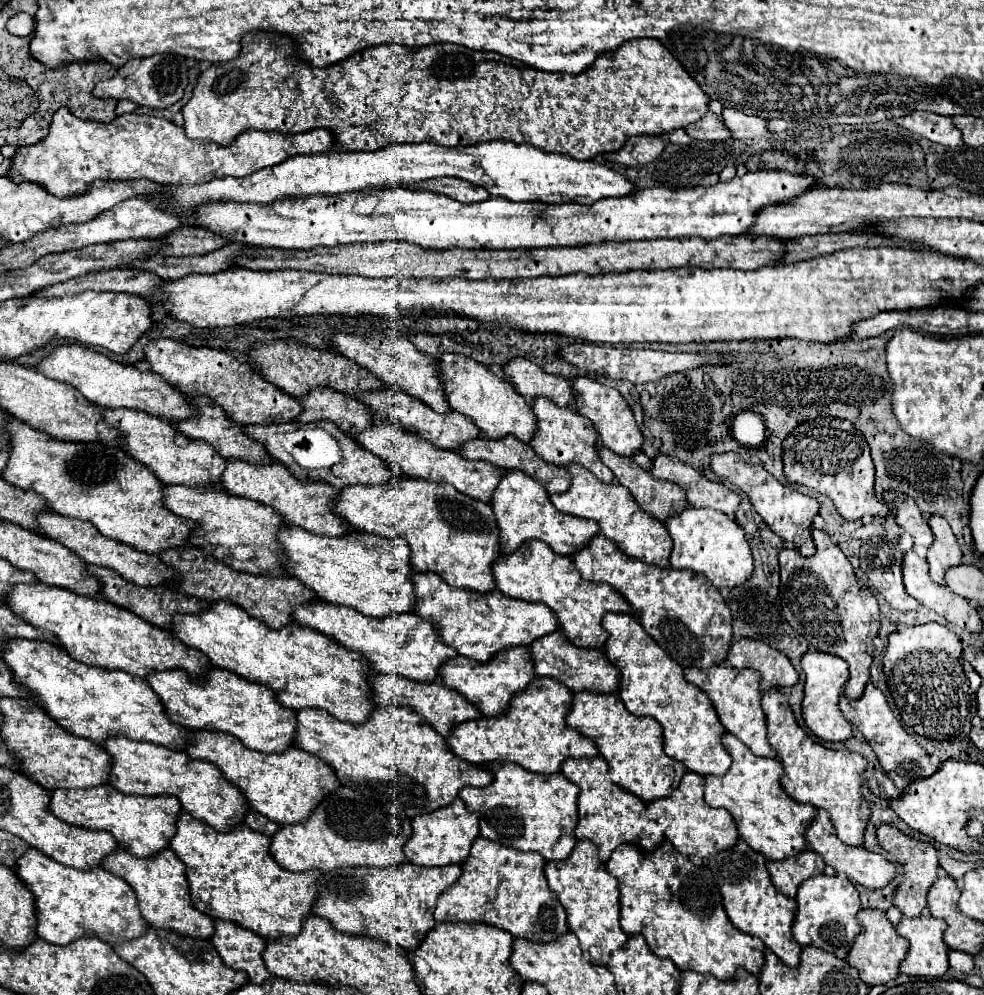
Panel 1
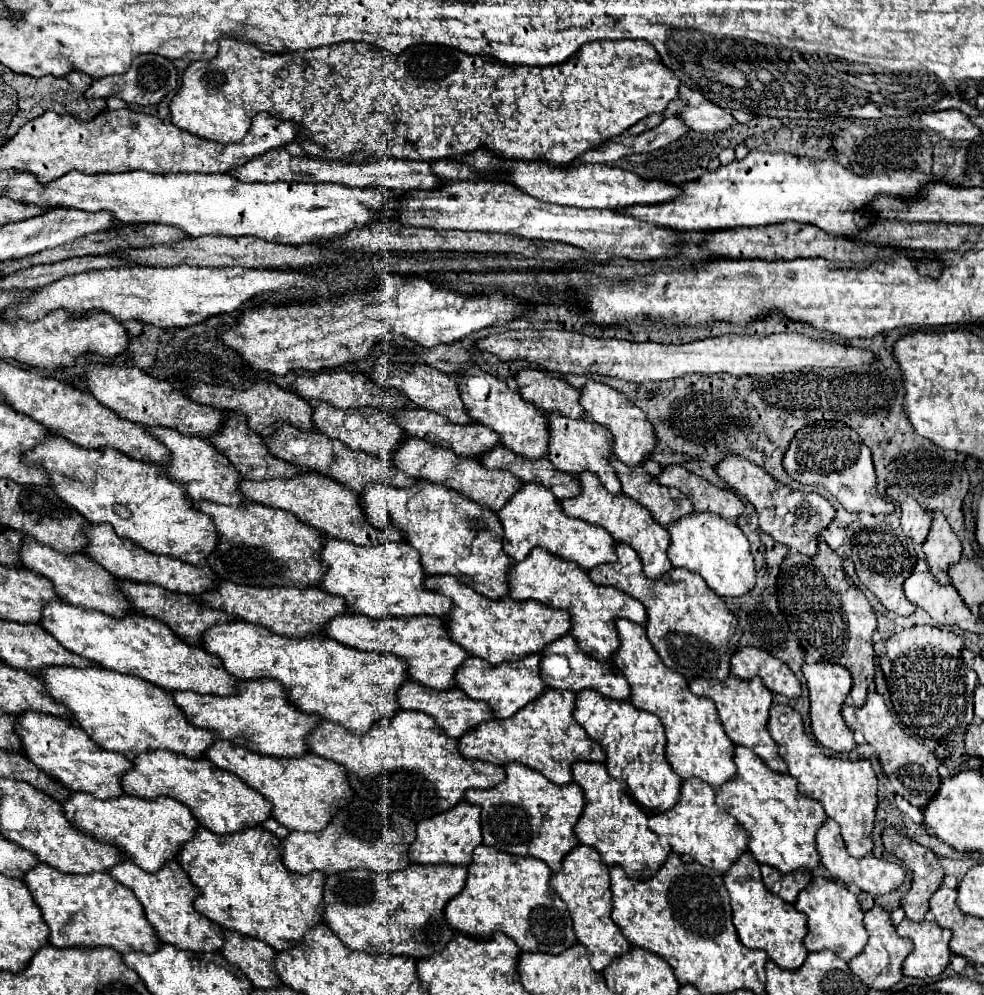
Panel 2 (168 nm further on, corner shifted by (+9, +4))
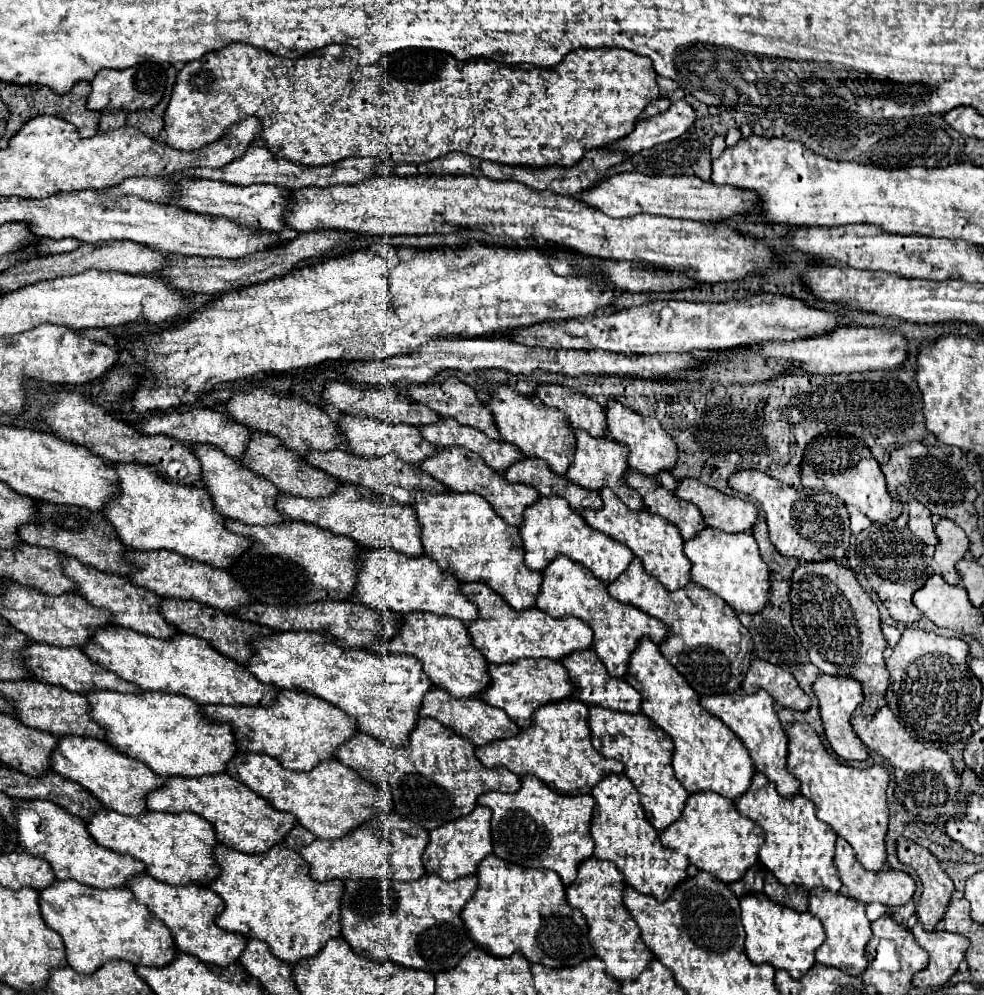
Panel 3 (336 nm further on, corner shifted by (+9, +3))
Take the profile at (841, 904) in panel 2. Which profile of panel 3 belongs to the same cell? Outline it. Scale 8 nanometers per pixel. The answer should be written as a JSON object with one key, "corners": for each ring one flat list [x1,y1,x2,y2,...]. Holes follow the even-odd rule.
{"corners":[[813,889,809,893,809,913,821,919,823,929,827,933,827,939,817,949,817,963,831,965,841,969,847,975,859,977,867,969,867,957,865,957,865,945,871,939,871,921,865,915,865,905,845,897,841,893,831,893,825,889]]}

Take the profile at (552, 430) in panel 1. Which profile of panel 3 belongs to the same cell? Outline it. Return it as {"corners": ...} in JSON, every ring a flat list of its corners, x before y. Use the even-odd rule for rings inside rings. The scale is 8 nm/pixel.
{"corners":[[577,429,575,431,575,437,577,437,577,445,575,445,575,459,567,471,567,479,569,481,575,481,575,485,583,485,585,489,591,489,591,491,599,491,603,487,609,487,613,489,613,493,633,511,643,511,643,501,641,501,641,495,633,489,627,487,625,483,625,473,627,473,627,455,629,455,629,449,617,441,611,441,611,439,595,439,591,437,587,431,581,431]]}

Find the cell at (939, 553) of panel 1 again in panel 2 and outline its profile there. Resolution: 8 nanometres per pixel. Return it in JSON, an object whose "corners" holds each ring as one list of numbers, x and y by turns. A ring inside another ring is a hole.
{"corners":[[933,512,933,526,923,544,923,552,925,552,925,560,927,560,933,576,937,578,937,582,947,584,949,582,947,568,951,564,959,562,961,542,953,534,951,526,947,524,947,520,941,512]]}

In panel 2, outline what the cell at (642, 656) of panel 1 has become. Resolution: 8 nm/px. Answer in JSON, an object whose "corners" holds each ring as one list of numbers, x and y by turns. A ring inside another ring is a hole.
{"corners":[[619,618,615,620,615,626,619,634,619,648,613,652,611,660,625,674,631,686,629,702,635,708,651,712,661,720,667,736,665,758,671,764,671,768,681,778,697,776,707,784,711,784,713,788,727,782,735,774,735,764,733,764,735,746,723,732,713,700,699,698,693,692,689,692,687,680,659,660,659,654,655,652,655,648,651,648,651,642,647,640,645,628,641,624]]}

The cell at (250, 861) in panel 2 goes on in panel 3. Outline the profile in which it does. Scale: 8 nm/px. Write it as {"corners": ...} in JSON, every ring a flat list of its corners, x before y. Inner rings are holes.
{"corners":[[225,845,215,847,215,861,221,867,221,875,209,883,209,887,225,901,225,911,217,917,217,925,225,931,241,933,249,939,265,941,275,957,289,965,297,965,301,959,313,957,325,947,325,943,333,937,341,937,341,897,343,897,343,881,313,881,309,875,309,863,293,849,283,845,273,845,267,853,247,855,233,851]]}

